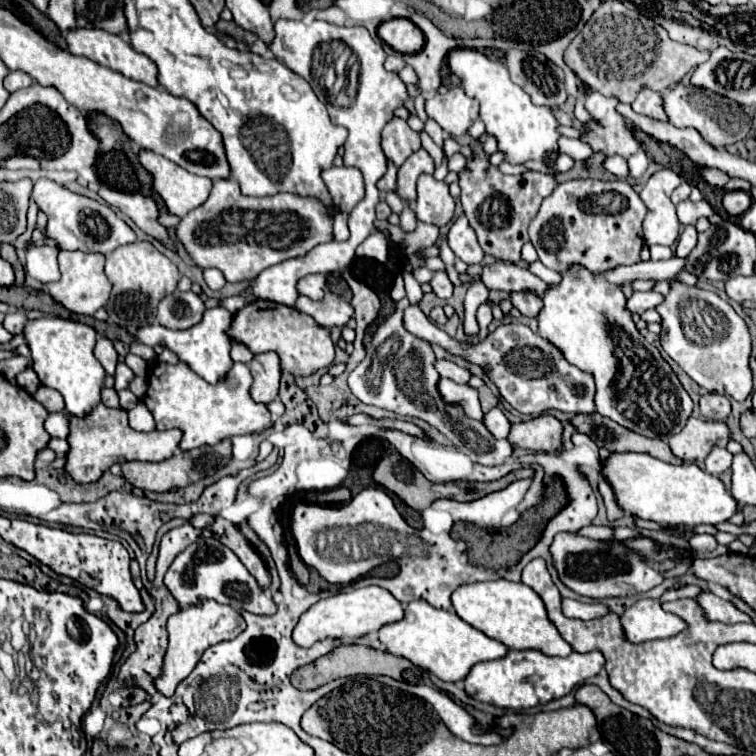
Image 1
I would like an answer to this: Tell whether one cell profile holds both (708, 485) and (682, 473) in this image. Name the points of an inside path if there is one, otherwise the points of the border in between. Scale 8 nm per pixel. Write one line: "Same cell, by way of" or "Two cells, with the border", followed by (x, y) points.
Same cell, by way of (697, 476)

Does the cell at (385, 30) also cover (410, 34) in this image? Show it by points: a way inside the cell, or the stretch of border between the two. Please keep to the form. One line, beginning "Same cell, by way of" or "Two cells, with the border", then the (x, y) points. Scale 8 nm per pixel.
Same cell, by way of (398, 25)

